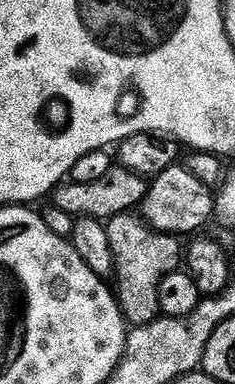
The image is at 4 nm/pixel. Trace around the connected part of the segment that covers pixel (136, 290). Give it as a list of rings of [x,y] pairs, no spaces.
[[[140,213],[120,214],[107,222],[107,240],[111,240],[115,297],[130,327],[148,326],[157,321],[159,308],[159,280],[183,262],[183,246],[174,235],[155,230]]]

